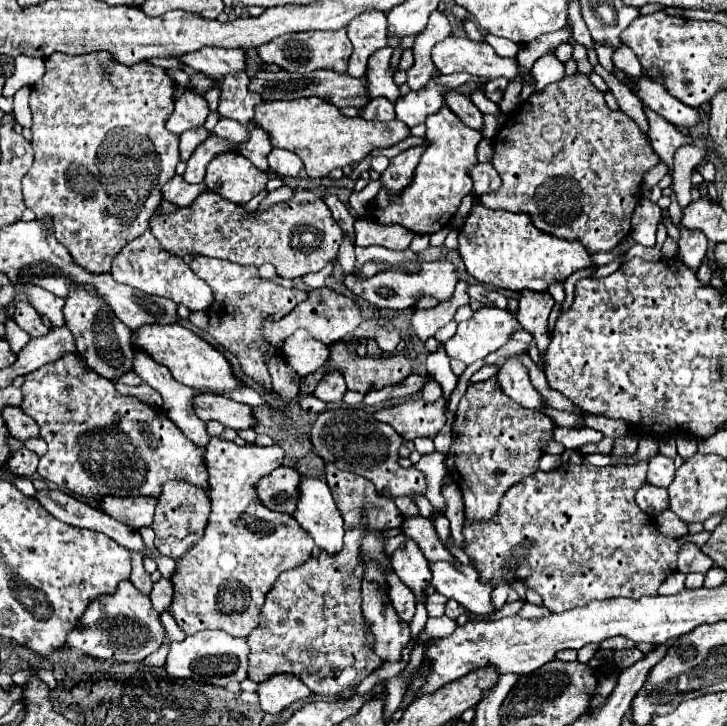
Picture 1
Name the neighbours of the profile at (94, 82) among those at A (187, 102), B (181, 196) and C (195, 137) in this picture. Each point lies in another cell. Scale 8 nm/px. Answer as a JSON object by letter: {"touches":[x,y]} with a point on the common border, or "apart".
{"A":{"touches":[165,121]},"B":{"touches":[163,185]},"C":{"touches":[178,148]}}

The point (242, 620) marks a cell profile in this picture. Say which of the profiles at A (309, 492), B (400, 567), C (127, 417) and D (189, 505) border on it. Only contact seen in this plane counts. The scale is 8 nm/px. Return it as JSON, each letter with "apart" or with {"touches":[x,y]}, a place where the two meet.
{"A":{"touches":[304,529]},"B":"apart","C":{"touches":[206,471]},"D":{"touches":[204,528]}}

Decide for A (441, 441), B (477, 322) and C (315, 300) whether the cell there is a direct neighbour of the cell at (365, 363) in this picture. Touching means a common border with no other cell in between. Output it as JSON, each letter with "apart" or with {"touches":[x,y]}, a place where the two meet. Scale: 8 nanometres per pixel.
{"A":"apart","B":"apart","C":{"touches":[341,340]}}

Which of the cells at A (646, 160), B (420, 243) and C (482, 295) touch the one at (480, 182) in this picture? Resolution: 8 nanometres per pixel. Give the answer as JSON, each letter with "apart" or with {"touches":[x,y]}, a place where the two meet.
{"A":{"touches":[498,177]},"B":"apart","C":"apart"}

